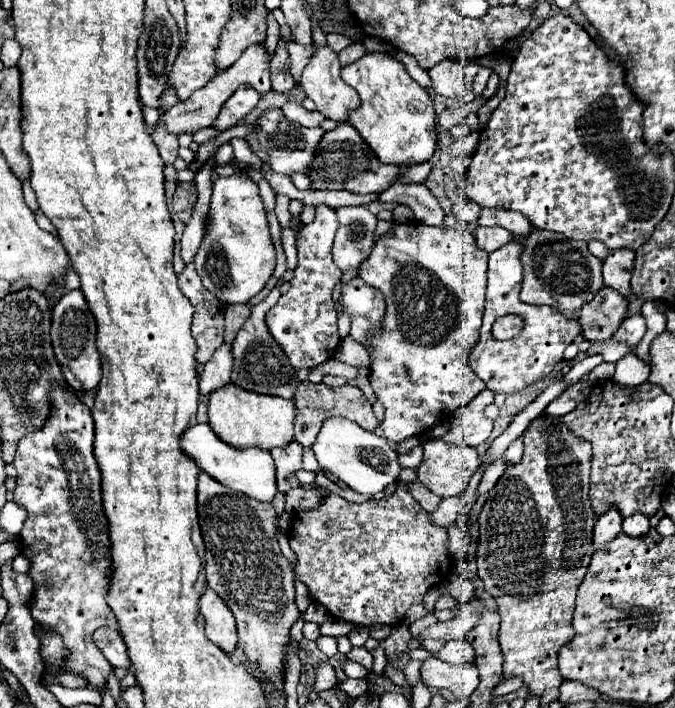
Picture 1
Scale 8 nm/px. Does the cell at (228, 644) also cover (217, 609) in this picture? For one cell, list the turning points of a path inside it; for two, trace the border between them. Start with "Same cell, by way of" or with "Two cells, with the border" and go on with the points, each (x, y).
Same cell, by way of (224, 626)

